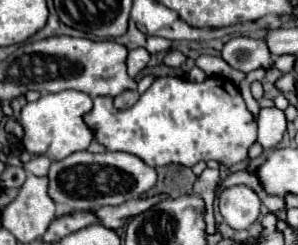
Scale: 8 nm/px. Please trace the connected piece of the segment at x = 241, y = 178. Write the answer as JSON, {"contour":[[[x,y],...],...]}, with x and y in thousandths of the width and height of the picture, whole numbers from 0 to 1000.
{"contour":[[[792,698],[792,706],[779,706],[772,722],[758,722],[758,739],[745,739],[745,747],[732,755],[732,771],[779,763],[779,755],[832,755],[832,763],[846,763],[859,788],[879,780],[879,763],[872,763],[872,747],[866,747],[866,731],[859,731],[859,714],[852,714],[846,698]]]}

